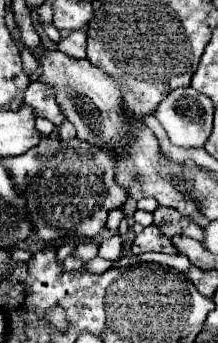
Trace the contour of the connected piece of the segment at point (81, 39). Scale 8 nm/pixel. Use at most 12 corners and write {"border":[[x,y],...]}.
{"border":[[72,31],[58,49],[72,59],[86,57],[86,31]]}

